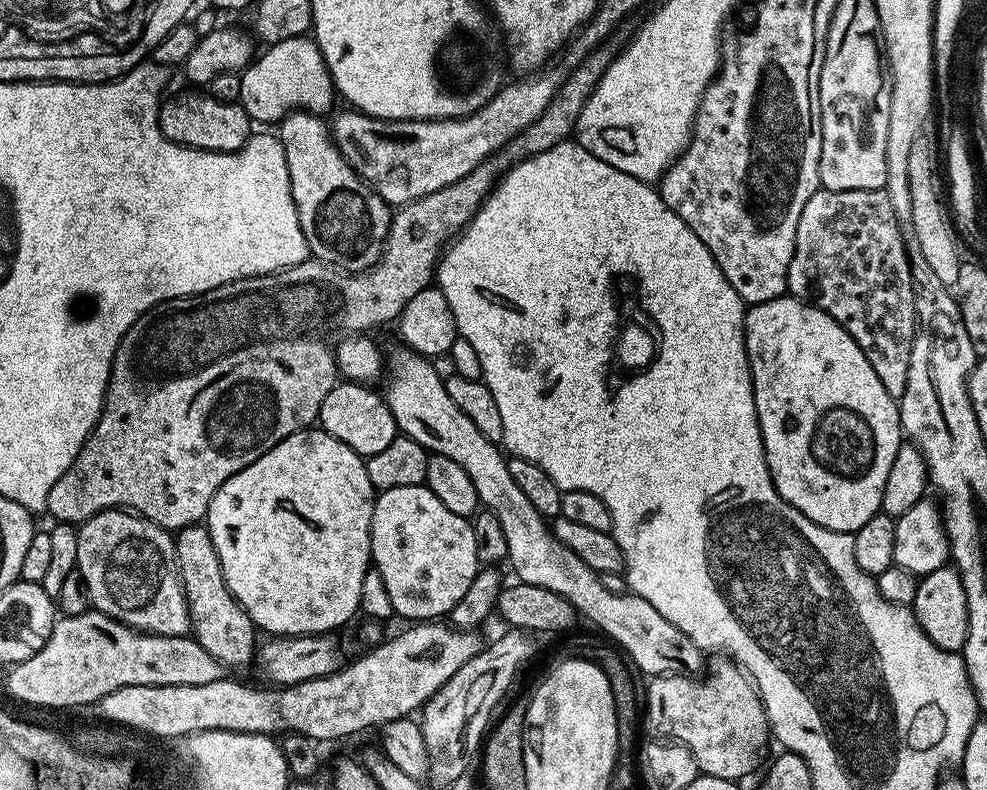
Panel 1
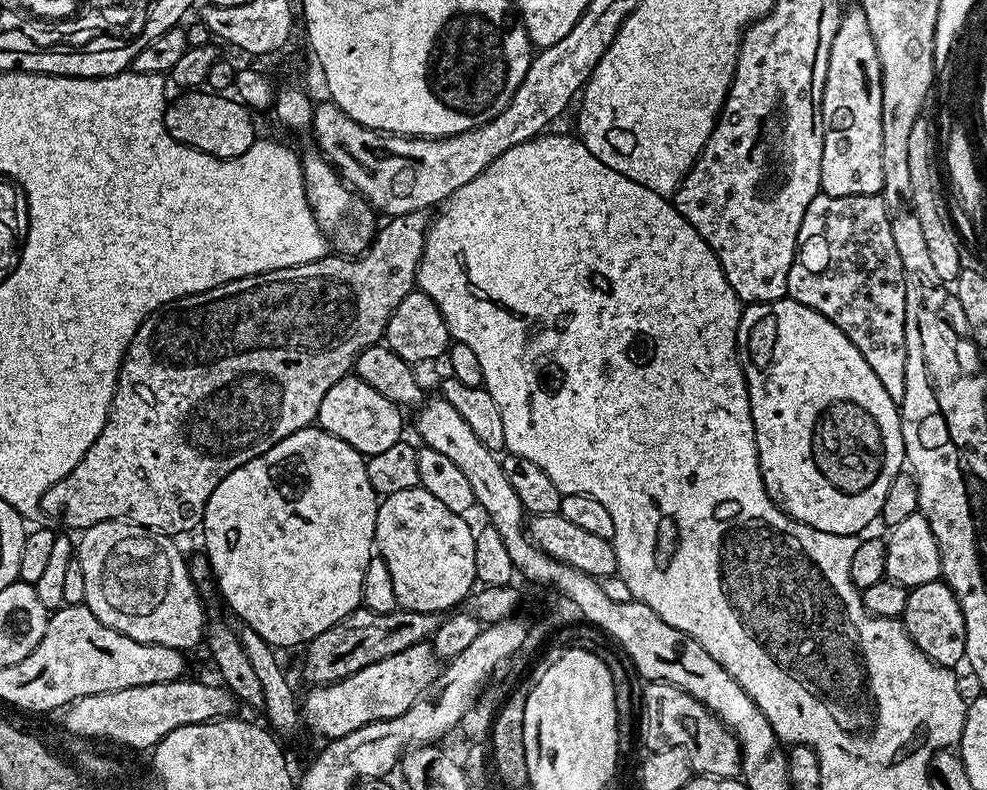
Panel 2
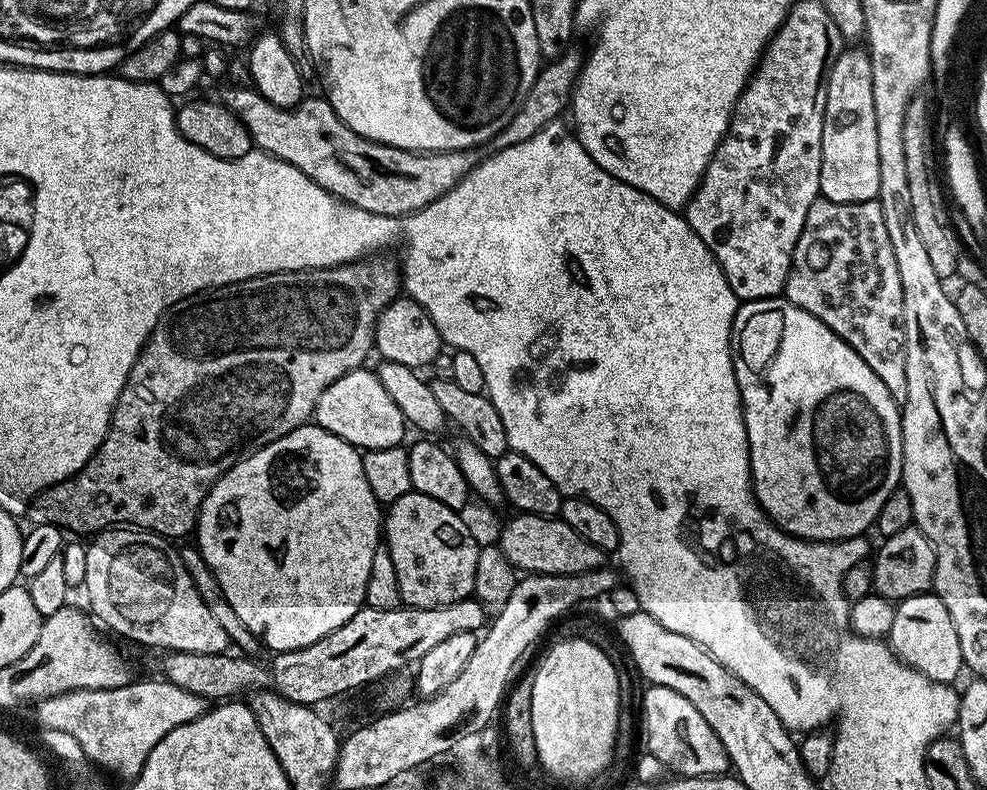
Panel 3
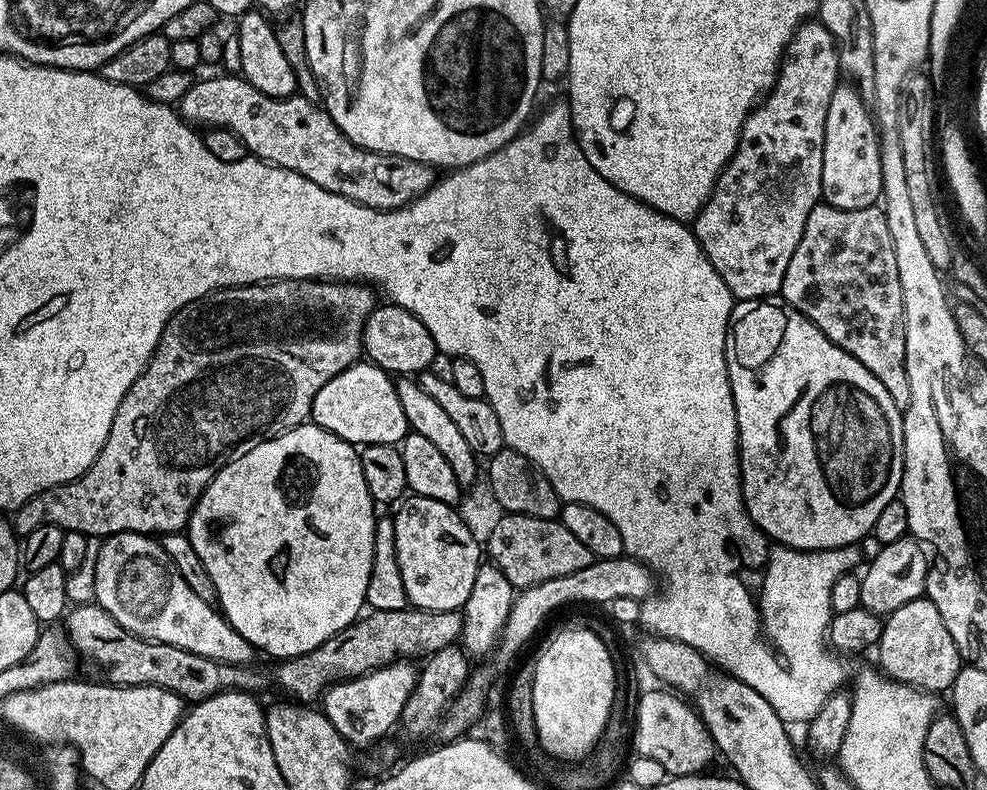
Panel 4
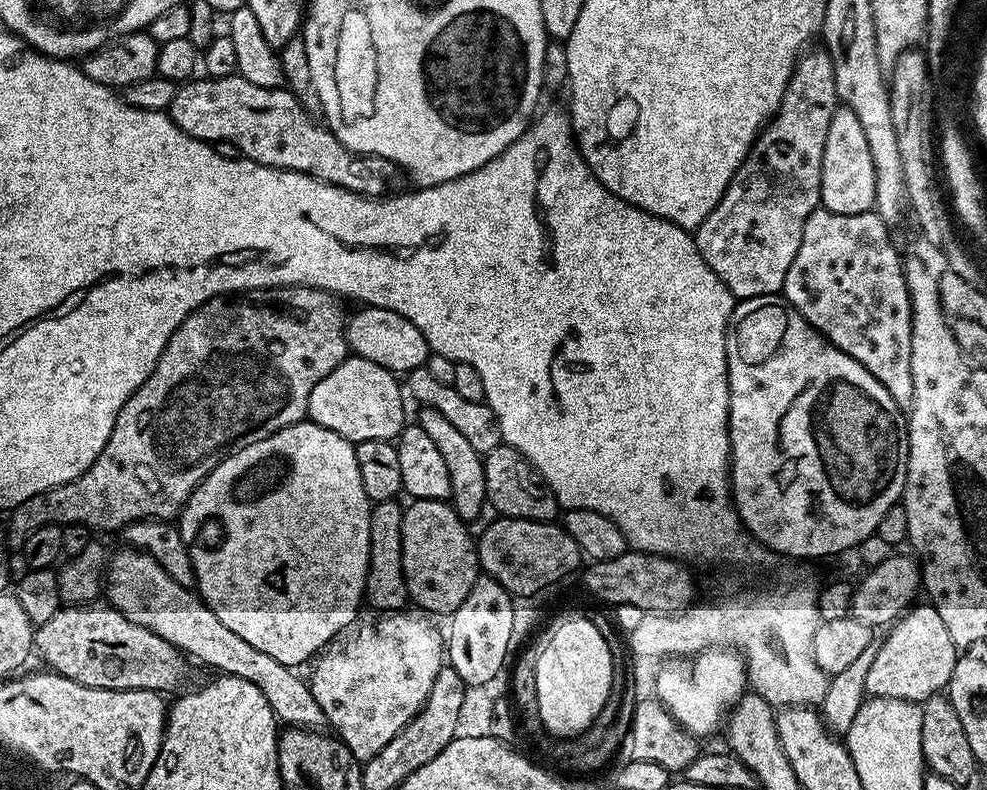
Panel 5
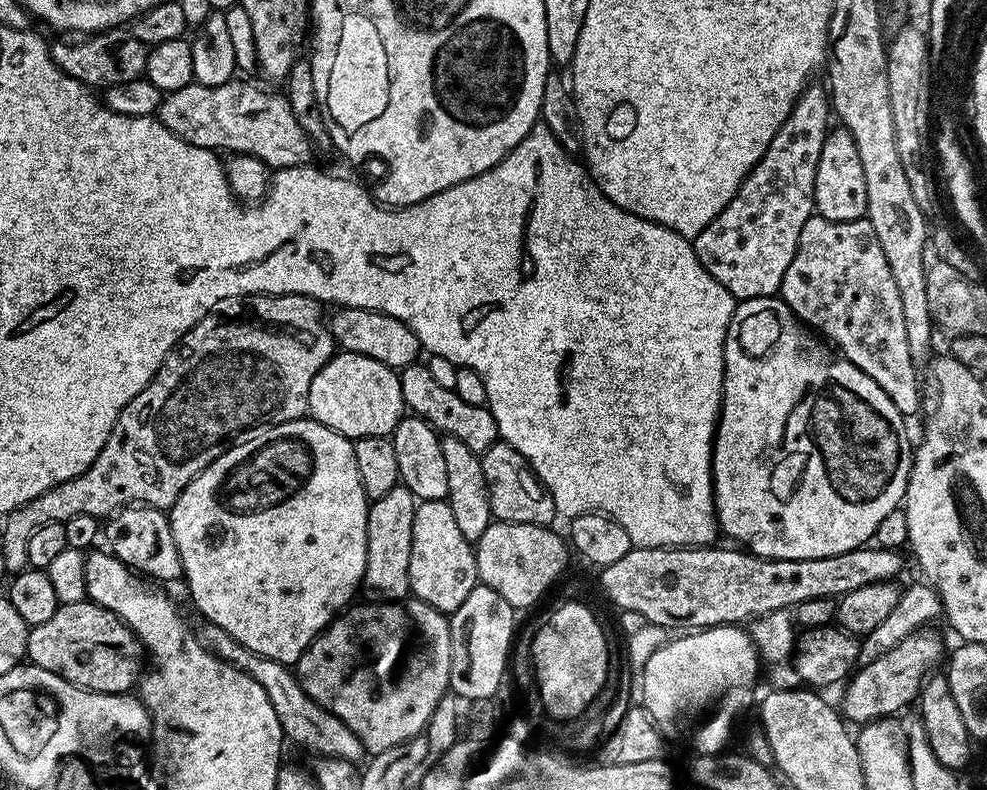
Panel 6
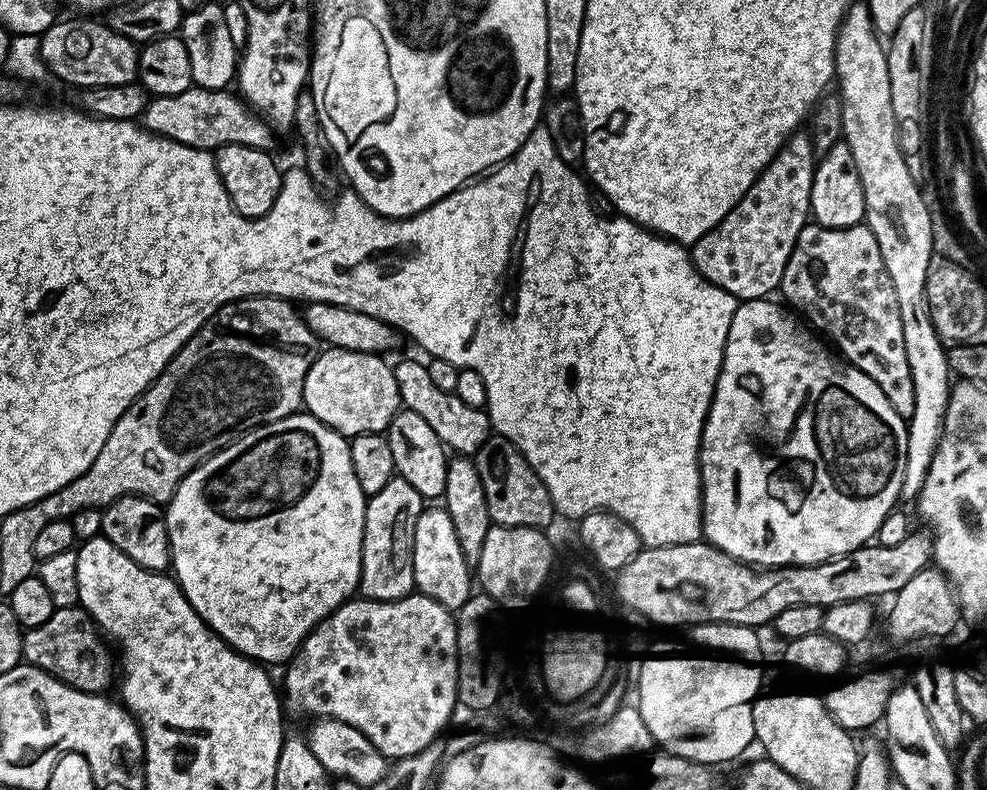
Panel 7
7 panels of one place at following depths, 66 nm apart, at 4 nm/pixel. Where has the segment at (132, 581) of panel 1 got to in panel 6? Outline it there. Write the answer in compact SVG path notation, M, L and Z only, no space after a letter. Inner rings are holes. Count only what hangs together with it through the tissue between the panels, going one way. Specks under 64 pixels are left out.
M208 626L205 629L205 632L202 632L205 645L228 664L250 674L250 678L254 678L254 682L258 682L258 686L262 686L262 690L266 690L266 698L270 698L270 706L274 706L274 714L278 714L278 722L282 726L285 737L291 743L293 740L294 743L301 744L306 751L316 752L312 754L320 758L333 756L353 762L365 759L364 744L360 741L363 740L361 733L350 730L350 726L346 726L346 722L342 722L342 718L338 718L333 712L322 707L314 698L310 698L300 685L300 679L297 678L295 671L289 665L254 654L246 646L242 646L237 640L230 638L230 634L226 634L220 628Z

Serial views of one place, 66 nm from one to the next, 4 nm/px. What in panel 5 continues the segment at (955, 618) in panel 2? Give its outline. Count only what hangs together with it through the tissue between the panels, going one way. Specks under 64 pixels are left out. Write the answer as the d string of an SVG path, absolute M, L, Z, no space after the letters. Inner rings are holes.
M923 603L909 607L908 611L887 629L888 637L879 641L878 655L874 657L874 663L870 666L870 674L866 674L864 691L869 697L889 696L899 700L923 702L931 696L941 695L947 689L954 674L958 649L950 638L950 630L946 630L946 622L942 622L942 614L938 614L938 610L933 608L931 603Z

